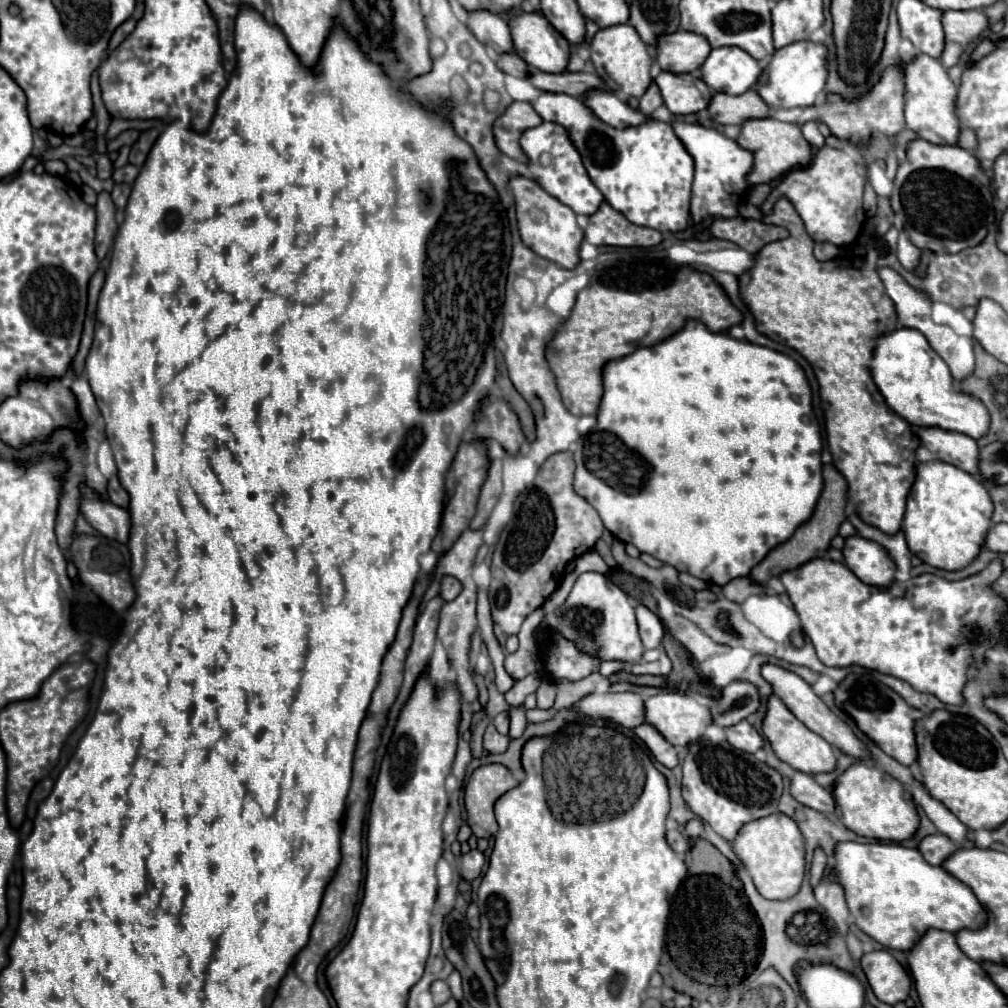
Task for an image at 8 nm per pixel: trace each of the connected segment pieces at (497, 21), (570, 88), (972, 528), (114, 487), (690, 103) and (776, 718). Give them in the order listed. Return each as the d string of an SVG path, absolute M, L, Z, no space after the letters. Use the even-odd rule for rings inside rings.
M487 9L469 11L467 27L473 31L473 35L483 45L493 47L497 53L513 51L513 47L511 47L511 35L509 35L509 25L499 15L491 13Z
M529 71L527 79L541 91L553 91L553 93L565 93L571 97L583 95L587 87L601 87L603 81L595 71L583 71L583 73L545 73L545 71Z
M917 463L915 483L907 497L903 533L909 549L925 563L945 571L967 567L983 547L985 533L991 529L993 503L987 487L979 479L951 463Z
M113 475L113 477L109 479L109 483L107 483L107 495L109 495L109 501L111 501L111 503L115 503L117 507L127 509L127 505L129 505L129 495L127 495L127 493L123 491L123 487L119 485L117 475Z
M661 71L655 79L661 89L663 101L673 115L689 115L707 107L711 99L711 89L691 73L669 73Z
M771 695L767 699L767 711L765 711L765 719L763 719L763 737L771 743L775 755L789 763L793 769L803 771L807 775L815 775L815 773L823 773L823 771L833 771L835 769L835 751L833 747L819 737L817 733L809 731L785 705L777 695Z

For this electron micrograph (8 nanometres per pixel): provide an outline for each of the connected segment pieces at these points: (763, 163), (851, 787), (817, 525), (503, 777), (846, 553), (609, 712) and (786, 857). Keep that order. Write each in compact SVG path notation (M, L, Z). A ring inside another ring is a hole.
M775 117L749 119L743 123L739 137L735 139L743 149L753 153L753 169L747 173L751 185L769 183L771 179L787 173L791 167L803 167L811 161L811 145L803 139L799 125L779 121Z
M863 761L853 763L845 773L841 773L833 783L831 793L835 797L835 813L839 821L861 837L881 841L903 841L909 839L919 825L919 815L911 793L905 791L897 779Z
M823 465L823 491L821 497L817 501L817 507L811 515L809 521L805 521L803 525L797 527L797 531L793 533L793 537L789 537L785 543L777 545L775 549L771 549L767 553L767 557L753 567L751 571L751 579L757 583L765 583L769 577L789 571L791 567L799 567L799 563L805 563L807 559L815 559L815 557L823 557L823 553L829 547L829 541L837 535L839 525L845 521L845 503L847 503L847 481L843 479L843 475L833 467L833 465Z
M483 765L473 771L471 781L465 785L465 809L467 823L475 837L489 839L497 831L493 805L517 785L519 781L505 765Z
M853 535L845 539L845 547L841 549L841 553L843 563L863 583L879 587L887 587L887 583L893 583L895 565L891 563L891 559L887 559L887 553L877 543Z
M589 693L581 697L571 709L589 719L609 719L621 727L633 729L643 719L643 699L637 693Z
M781 813L745 823L733 839L735 853L765 899L789 899L799 891L805 875L805 847L797 823Z

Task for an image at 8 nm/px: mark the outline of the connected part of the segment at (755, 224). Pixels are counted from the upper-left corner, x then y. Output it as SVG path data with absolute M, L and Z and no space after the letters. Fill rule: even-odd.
M731 217L731 219L715 219L711 225L711 233L717 239L727 239L737 243L741 249L753 253L759 249L763 241L763 225L755 219L743 219L743 217Z

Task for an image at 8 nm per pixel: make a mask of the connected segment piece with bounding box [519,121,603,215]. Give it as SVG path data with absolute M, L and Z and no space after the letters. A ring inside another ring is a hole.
M543 121L541 125L523 131L519 143L521 143L523 153L529 157L529 171L533 173L533 179L549 195L553 195L555 199L559 199L561 203L571 207L577 215L593 215L599 209L603 195L589 179L589 175L583 167L581 155L577 151L577 147L573 145L571 135L565 127L561 127L559 123Z

